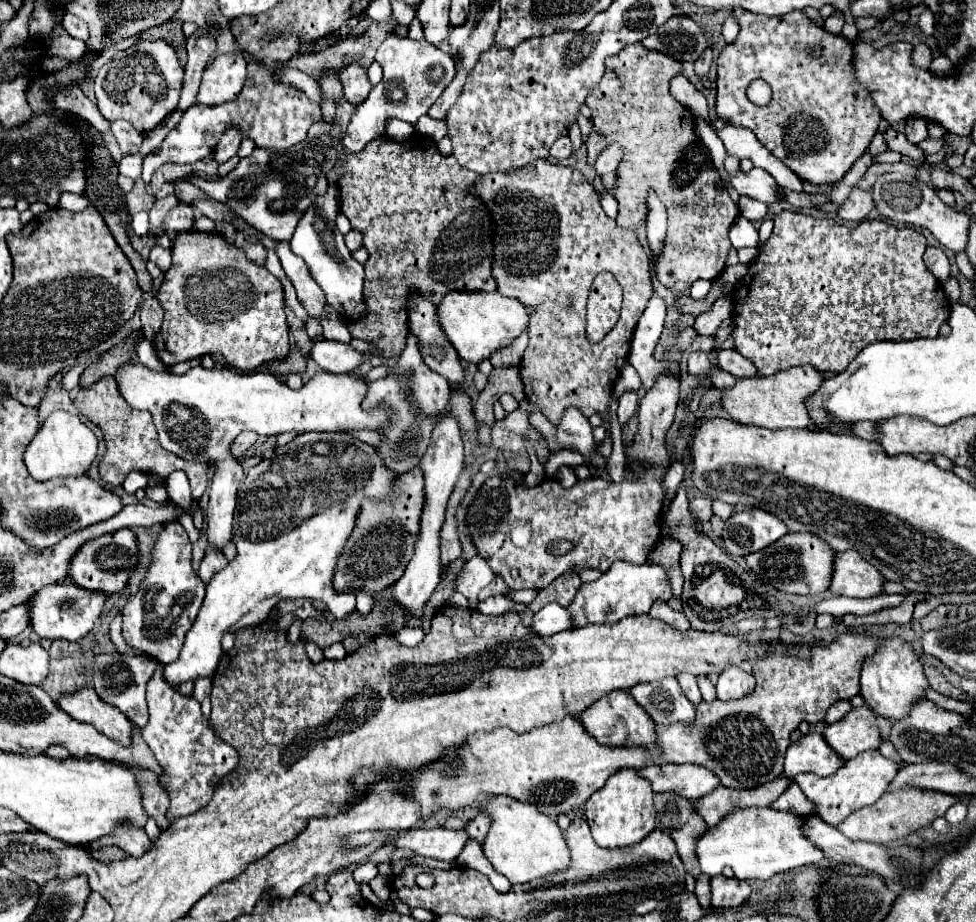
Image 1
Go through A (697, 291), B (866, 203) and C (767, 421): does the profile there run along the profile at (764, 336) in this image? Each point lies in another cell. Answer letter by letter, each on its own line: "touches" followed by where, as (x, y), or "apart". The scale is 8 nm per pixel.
A: apart
B: touches (851, 223)
C: touches (794, 367)

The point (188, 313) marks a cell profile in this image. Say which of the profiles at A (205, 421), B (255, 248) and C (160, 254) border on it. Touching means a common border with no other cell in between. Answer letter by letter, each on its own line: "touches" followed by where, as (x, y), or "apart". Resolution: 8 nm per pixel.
A: touches (238, 369)
B: touches (247, 257)
C: touches (171, 261)

